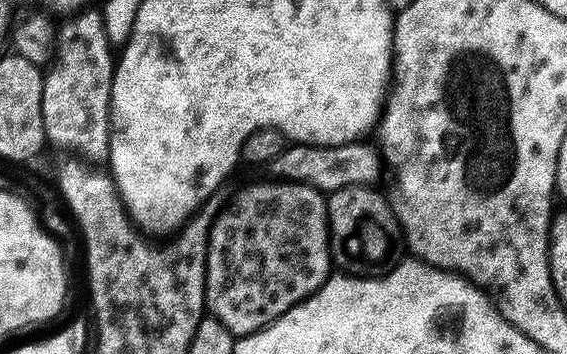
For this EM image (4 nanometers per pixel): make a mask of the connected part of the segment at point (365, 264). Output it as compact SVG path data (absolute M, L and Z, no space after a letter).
M372 185L363 187L343 187L331 192L327 196L328 205L328 242L332 252L332 262L341 272L351 273L360 277L365 273L384 273L397 262L396 246L402 243L400 224L396 221L396 215L392 212L391 202L384 199L376 192Z

